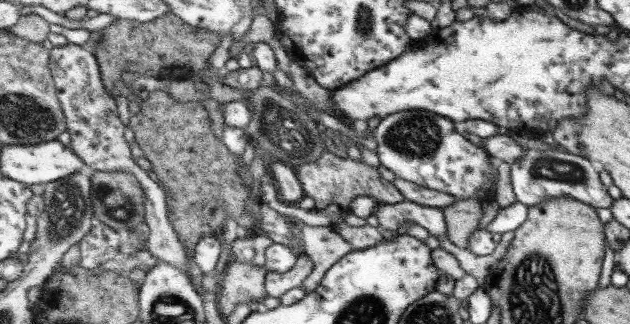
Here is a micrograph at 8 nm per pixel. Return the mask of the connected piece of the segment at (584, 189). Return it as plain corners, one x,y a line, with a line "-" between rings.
553,145
546,150
535,150
522,147
524,155
510,164
510,186
516,202
526,207
534,207
542,201
558,197
576,199
596,207
610,207
614,199
607,193
607,189
600,183
598,172
594,170
588,159
568,153

